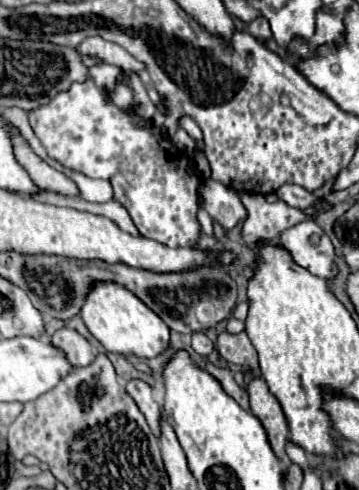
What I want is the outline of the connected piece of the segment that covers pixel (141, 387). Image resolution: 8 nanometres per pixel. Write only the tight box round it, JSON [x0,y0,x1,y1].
[126,380,164,438]

